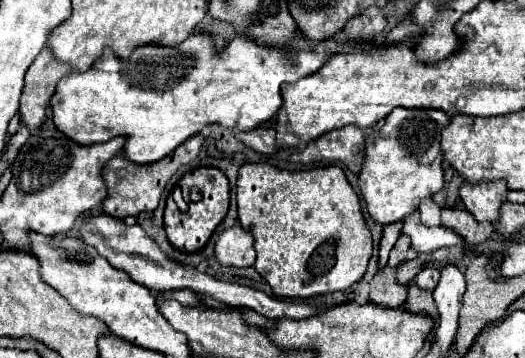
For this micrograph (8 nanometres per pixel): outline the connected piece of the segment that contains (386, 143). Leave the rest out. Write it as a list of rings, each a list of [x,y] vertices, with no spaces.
[[[396,108],[378,132],[366,134],[366,152],[358,174],[360,194],[370,218],[382,226],[412,216],[424,198],[434,196],[444,186],[440,130],[448,116],[434,108]]]

